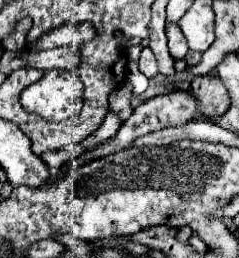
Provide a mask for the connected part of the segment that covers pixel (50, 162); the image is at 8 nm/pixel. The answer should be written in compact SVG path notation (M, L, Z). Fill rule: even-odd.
M70 145L70 147L58 149L58 151L48 151L48 153L40 155L40 157L42 157L42 161L44 161L48 167L58 169L58 167L66 165L66 163L72 160L72 157L76 157L76 155L80 155L80 153L82 153L82 151L78 149L78 145Z

